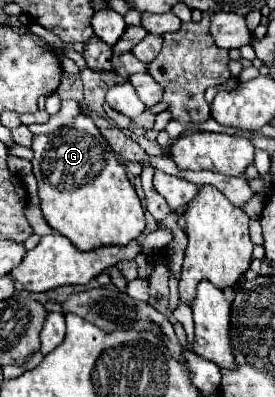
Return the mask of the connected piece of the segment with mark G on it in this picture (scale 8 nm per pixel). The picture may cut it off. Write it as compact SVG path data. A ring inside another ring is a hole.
M80 114L72 124L62 126L52 134L36 136L32 142L32 150L34 150L32 166L34 176L38 180L38 196L44 220L62 236L66 236L76 248L86 252L102 246L126 246L142 234L146 222L136 190L130 184L124 166L116 160L114 150L100 136L98 128L88 116Z

